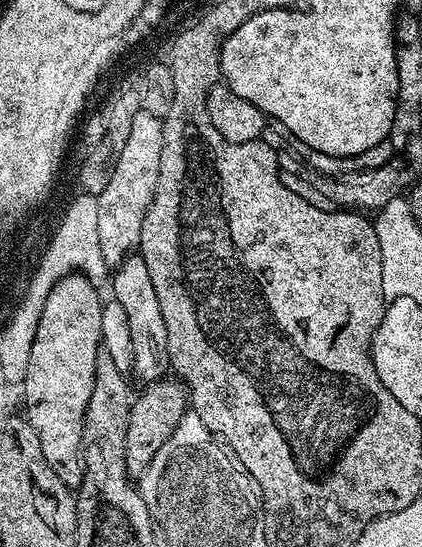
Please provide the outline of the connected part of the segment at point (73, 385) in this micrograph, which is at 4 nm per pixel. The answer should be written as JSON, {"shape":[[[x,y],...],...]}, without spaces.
{"shape":[[[71,274],[58,284],[52,285],[45,306],[39,318],[40,331],[33,349],[28,383],[22,387],[27,409],[23,415],[34,426],[42,454],[50,470],[62,478],[67,488],[79,489],[84,477],[84,455],[82,454],[82,422],[86,414],[86,402],[90,402],[90,390],[94,390],[94,366],[102,351],[102,337],[106,332],[106,308],[101,302],[97,285],[91,284],[86,277]]]}

